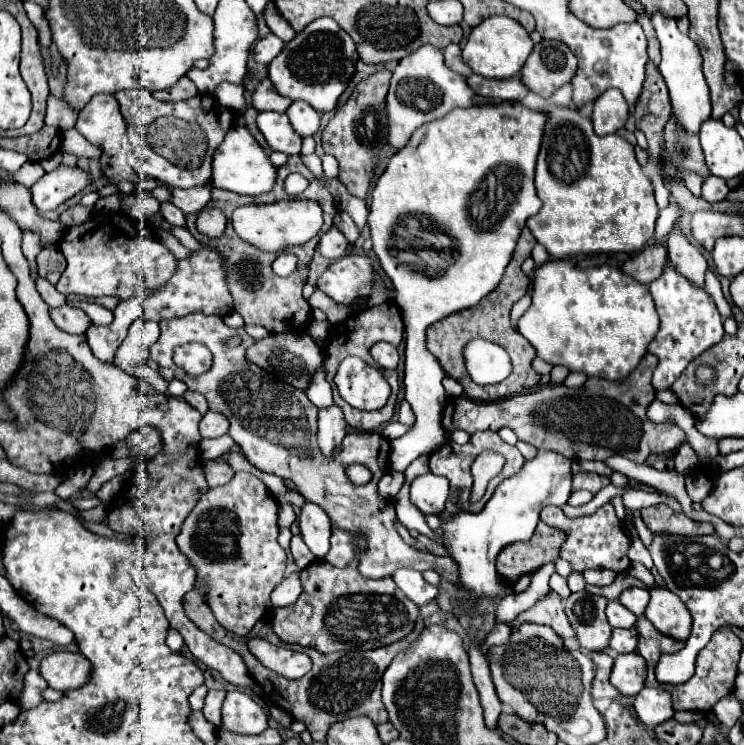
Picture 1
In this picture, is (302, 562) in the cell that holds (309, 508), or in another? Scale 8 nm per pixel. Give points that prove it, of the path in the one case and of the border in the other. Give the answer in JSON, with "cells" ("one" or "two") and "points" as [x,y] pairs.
{"cells":"two","points":[[299,534],[302,536],[304,543],[308,546],[308,549],[310,549],[310,551],[317,558]]}

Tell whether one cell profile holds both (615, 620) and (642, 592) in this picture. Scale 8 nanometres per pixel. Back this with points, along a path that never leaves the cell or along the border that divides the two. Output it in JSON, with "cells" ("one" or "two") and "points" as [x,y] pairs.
{"cells":"two","points":[[618,600],[628,611],[631,611],[639,618]]}

